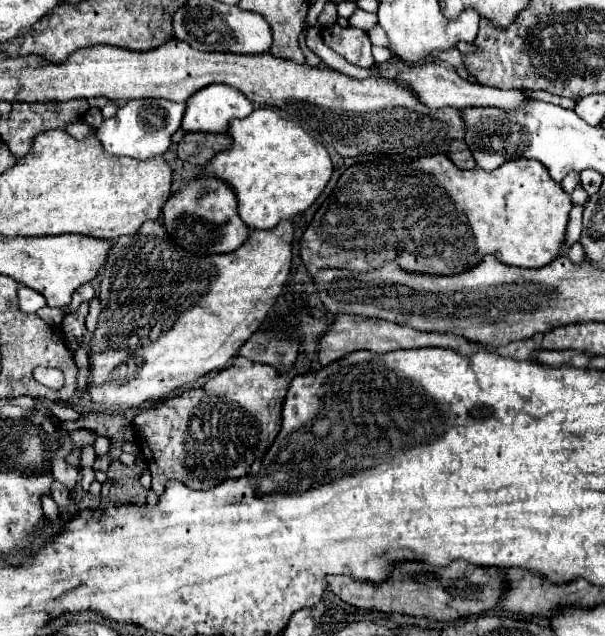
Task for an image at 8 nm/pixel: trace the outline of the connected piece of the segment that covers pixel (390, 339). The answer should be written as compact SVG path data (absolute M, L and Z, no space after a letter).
M338 315L336 323L332 325L332 329L320 339L318 345L318 357L322 365L334 363L354 351L366 349L372 353L388 353L388 351L396 351L396 349L420 349L420 347L442 347L442 349L452 349L464 357L470 357L472 353L480 351L482 345L468 341L466 337L460 335L450 335L450 333L426 333L426 331L418 331L406 325L396 325L390 321L380 321L380 319L368 319L368 317L358 317L358 315Z

